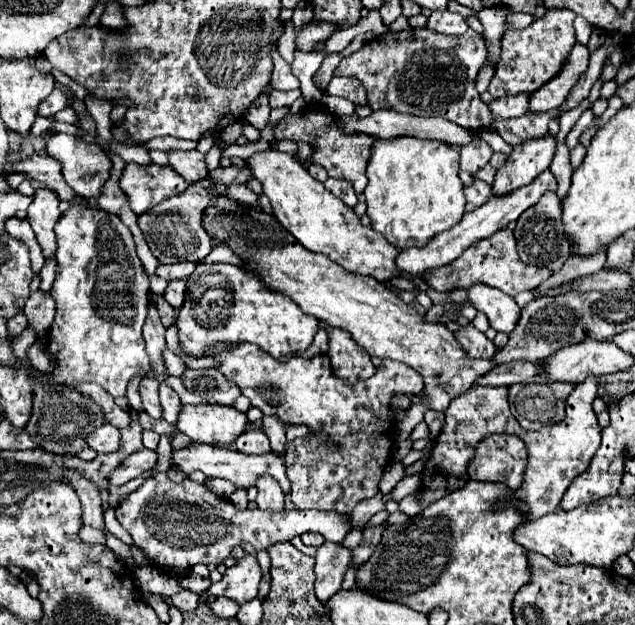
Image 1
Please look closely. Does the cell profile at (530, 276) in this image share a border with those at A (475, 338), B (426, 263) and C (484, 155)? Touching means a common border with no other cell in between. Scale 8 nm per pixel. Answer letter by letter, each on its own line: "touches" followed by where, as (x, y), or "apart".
A: apart
B: touches (463, 251)
C: apart

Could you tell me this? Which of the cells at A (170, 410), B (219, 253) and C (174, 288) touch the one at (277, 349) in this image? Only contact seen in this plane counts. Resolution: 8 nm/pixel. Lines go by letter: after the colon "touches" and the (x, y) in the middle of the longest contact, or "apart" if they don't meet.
A: apart
B: touches (220, 263)
C: touches (184, 293)

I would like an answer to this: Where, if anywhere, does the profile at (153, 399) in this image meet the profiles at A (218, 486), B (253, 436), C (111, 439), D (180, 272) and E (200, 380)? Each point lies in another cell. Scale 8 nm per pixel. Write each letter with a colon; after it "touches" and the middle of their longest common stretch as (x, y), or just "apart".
A: apart
B: apart
C: apart
D: apart
E: apart

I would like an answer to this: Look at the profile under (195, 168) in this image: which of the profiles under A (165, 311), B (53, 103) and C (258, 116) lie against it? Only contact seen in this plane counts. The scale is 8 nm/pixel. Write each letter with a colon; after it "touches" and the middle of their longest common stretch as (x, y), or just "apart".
A: apart
B: apart
C: apart

